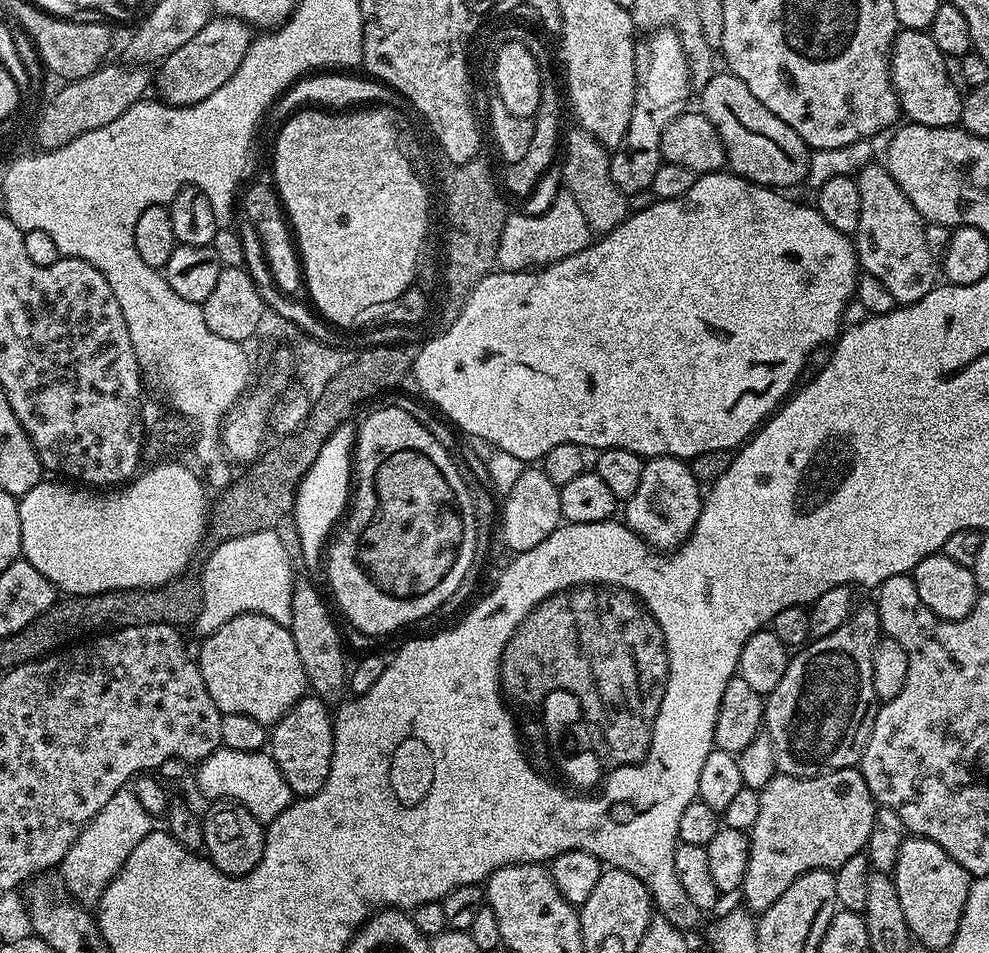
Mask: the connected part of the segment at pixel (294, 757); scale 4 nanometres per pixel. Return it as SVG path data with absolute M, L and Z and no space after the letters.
M305 694L270 728L270 755L296 798L318 794L330 774L330 758L334 754L334 716L324 704L327 703L320 696Z

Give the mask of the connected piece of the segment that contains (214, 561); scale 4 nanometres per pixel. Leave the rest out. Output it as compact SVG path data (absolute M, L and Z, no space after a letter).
M275 531L255 532L253 536L239 536L215 545L216 549L204 564L204 577L198 584L198 592L204 597L198 600L200 614L195 629L208 635L230 620L247 612L272 618L279 625L289 627L291 622L292 556L288 548L276 537Z

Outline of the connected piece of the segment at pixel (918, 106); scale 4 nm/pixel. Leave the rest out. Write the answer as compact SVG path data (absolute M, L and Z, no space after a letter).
M913 28L897 31L896 40L892 43L892 85L896 97L900 100L900 111L911 123L935 128L950 128L960 124L962 114L961 89L946 74L946 62L938 46L934 46L931 31L919 32Z

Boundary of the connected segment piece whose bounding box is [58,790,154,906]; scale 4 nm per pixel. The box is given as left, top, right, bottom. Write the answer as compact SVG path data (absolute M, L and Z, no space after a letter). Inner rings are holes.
M130 790L113 792L110 802L106 802L106 806L98 810L96 817L82 830L82 834L76 839L74 846L70 846L66 858L58 866L58 873L64 879L63 887L76 903L99 905L100 896L108 883L119 874L126 858L130 858L134 846L138 846L138 842L142 842L142 838L153 831L153 817L144 820L146 810L140 812L140 808L136 808L137 800Z

